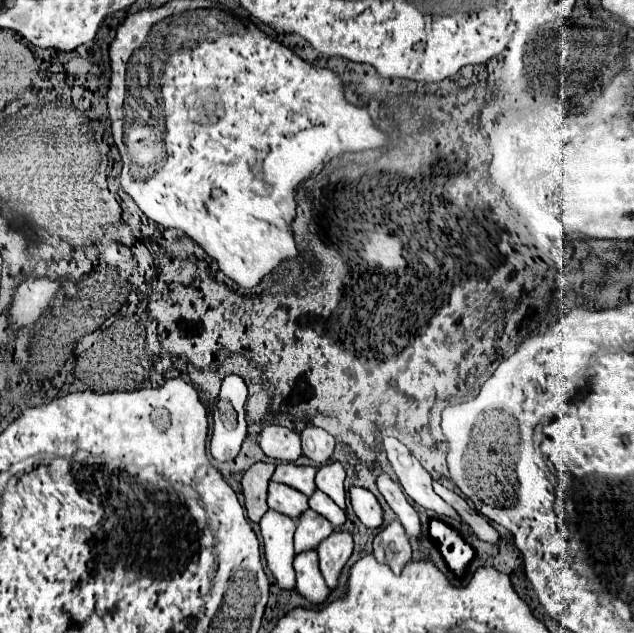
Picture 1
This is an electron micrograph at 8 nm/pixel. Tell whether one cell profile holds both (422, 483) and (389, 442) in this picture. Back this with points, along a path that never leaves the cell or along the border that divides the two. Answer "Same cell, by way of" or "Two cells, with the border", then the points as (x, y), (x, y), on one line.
Same cell, by way of (397, 465)

